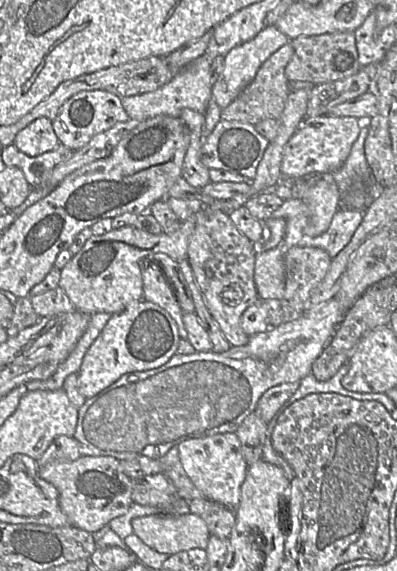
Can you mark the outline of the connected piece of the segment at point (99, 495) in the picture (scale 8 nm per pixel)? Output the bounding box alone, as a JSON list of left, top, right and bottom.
[39,456,132,534]

